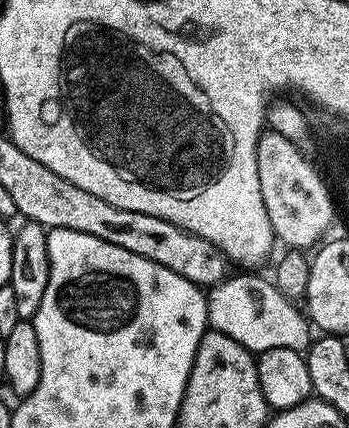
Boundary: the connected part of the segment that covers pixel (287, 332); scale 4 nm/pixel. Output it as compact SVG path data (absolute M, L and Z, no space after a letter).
M227 276L205 294L205 299L209 328L215 333L236 339L236 343L255 355L276 347L302 351L311 340L311 326L307 318L300 309L298 314L298 309L294 306L297 304L291 303L267 278L265 281L262 277Z

